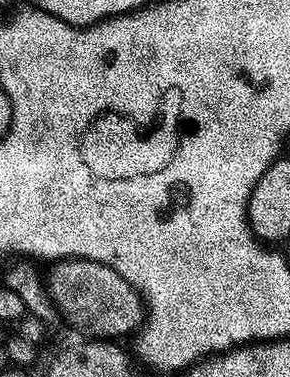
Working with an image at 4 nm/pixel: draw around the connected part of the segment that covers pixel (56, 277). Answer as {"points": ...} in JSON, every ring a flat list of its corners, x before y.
{"points":[[62,259,53,266,48,288,61,320,79,329,86,339,122,339,137,334,148,310,142,296,112,267,95,261]]}

